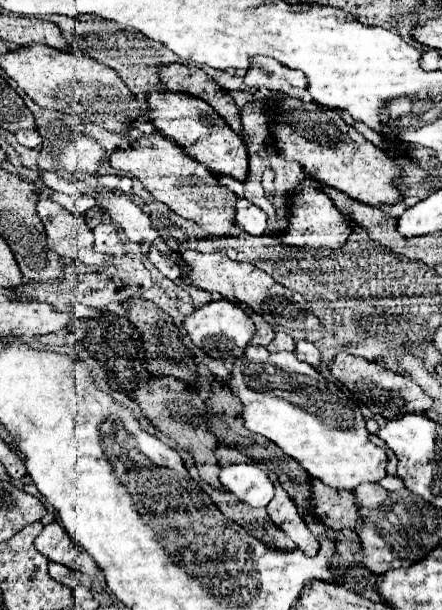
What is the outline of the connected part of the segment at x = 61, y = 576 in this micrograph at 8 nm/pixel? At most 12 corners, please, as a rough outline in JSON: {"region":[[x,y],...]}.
{"region":[[49,562],[49,576],[69,588],[77,586],[75,572]]}

